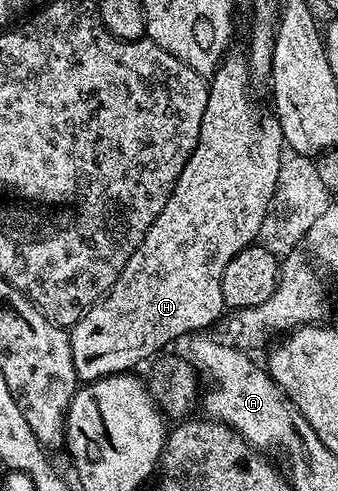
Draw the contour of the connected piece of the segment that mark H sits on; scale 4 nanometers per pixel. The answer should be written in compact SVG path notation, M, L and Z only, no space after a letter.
M227 55L209 77L210 93L208 106L204 106L204 122L200 122L200 138L188 162L184 162L184 170L180 170L164 210L160 210L132 258L124 262L124 270L120 270L114 285L69 329L72 362L79 381L129 373L149 356L157 357L157 352L173 340L210 330L222 312L227 311L222 289L224 270L228 270L228 262L240 250L259 239L261 223L274 203L284 147L277 116L262 116L257 102L250 97L250 84L252 73L245 55Z

